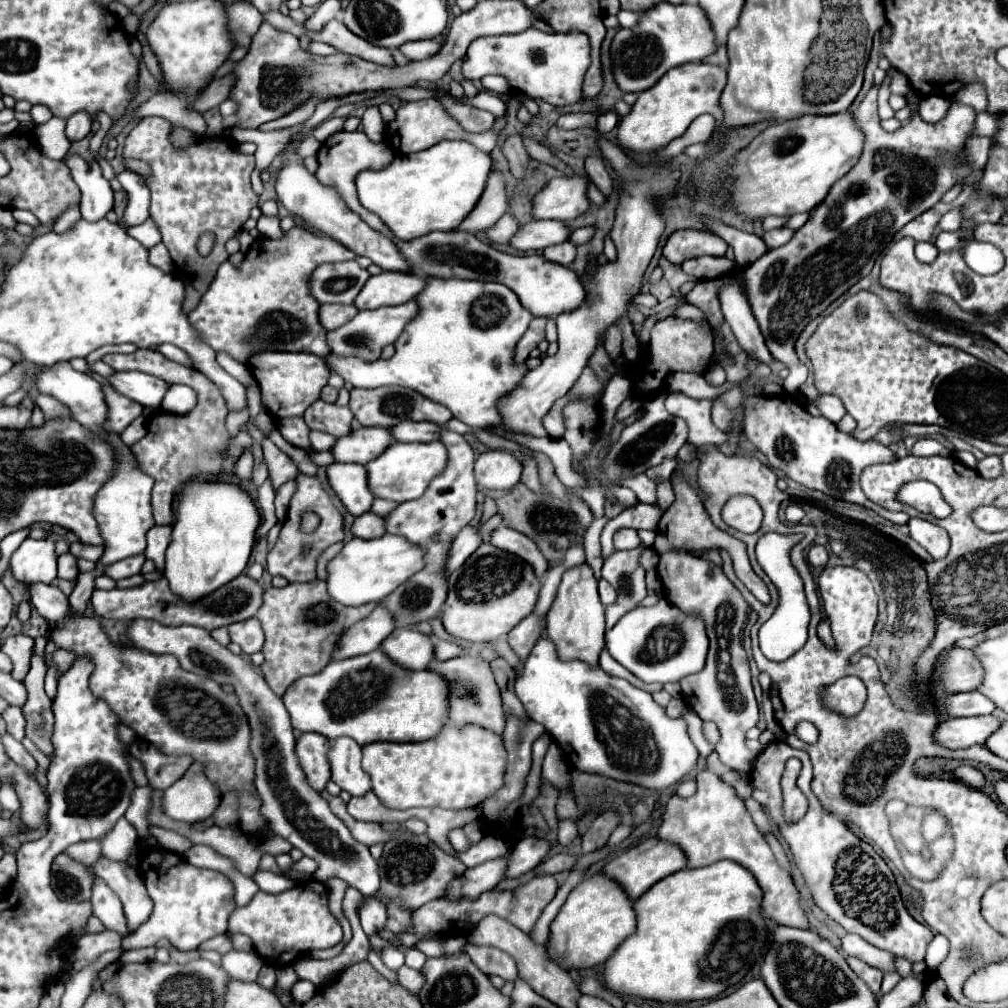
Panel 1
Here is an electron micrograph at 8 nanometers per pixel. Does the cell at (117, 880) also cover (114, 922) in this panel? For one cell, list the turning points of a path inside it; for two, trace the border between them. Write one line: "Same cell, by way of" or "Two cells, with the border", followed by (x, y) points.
Two cells, with the border (94, 876), (105, 881), (119, 896), (131, 933)

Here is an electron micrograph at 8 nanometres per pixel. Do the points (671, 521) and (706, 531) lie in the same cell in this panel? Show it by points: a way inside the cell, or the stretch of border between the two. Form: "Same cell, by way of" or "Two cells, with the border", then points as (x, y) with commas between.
Same cell, by way of (688, 524)

